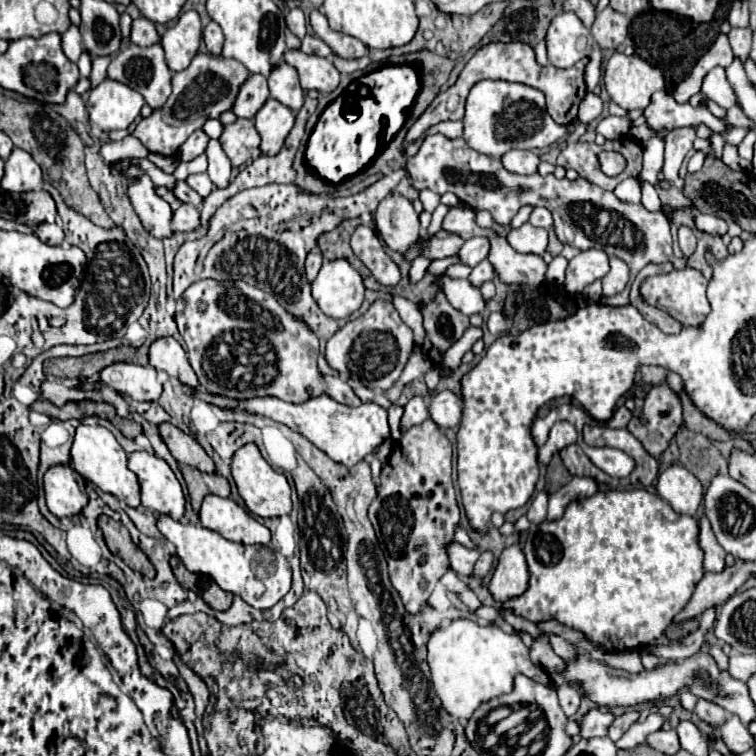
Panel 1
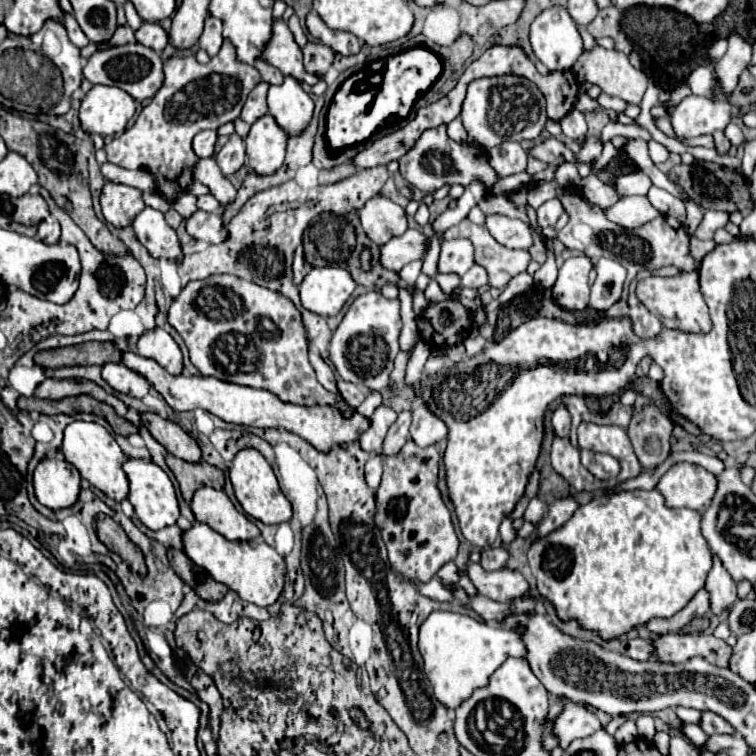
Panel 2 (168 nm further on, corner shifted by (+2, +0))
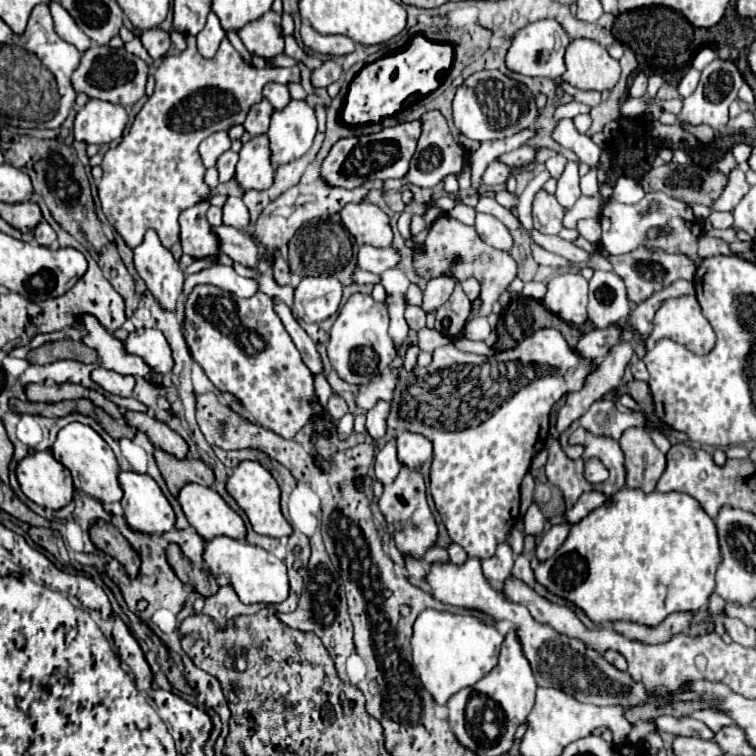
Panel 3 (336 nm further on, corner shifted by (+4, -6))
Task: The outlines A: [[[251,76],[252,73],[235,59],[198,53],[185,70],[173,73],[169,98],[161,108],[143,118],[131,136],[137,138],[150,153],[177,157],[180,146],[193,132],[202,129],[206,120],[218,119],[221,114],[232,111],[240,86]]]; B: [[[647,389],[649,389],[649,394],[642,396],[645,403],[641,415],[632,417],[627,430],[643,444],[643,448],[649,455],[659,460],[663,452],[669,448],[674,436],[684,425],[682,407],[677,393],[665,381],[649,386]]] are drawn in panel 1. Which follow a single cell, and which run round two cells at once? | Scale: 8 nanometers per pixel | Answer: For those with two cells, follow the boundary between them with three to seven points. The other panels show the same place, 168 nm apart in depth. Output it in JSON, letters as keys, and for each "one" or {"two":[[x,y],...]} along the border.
{"A":"one","B":"one"}

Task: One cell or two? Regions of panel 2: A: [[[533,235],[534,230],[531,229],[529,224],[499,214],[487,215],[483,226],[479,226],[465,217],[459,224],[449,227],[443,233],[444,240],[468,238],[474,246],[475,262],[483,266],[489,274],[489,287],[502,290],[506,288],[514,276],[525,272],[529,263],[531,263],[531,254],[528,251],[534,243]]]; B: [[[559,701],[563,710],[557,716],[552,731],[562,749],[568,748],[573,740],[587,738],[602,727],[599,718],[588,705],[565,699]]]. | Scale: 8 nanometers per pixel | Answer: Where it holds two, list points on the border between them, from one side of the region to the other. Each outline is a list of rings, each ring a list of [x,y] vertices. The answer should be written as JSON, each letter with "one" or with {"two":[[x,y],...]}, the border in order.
{"A":{"two":[[484,225],[503,245],[528,250]]},"B":"one"}

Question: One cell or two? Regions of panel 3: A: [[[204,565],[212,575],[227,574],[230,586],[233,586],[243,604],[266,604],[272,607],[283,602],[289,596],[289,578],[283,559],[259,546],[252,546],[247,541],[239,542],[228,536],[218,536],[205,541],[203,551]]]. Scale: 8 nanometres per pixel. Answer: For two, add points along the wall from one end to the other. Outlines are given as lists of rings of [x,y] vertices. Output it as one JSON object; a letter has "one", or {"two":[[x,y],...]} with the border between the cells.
{"A":"one"}

